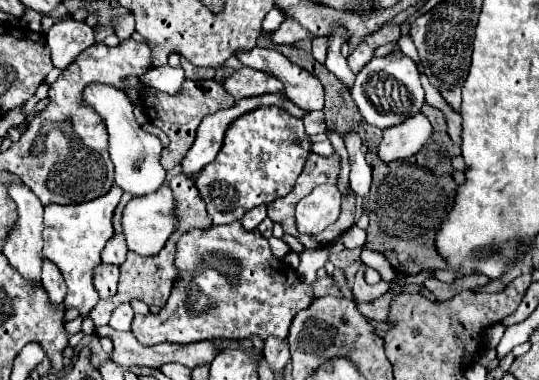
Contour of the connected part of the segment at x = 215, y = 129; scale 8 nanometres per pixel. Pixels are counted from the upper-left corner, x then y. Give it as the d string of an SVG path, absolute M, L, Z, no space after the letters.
M274 93L274 95L260 95L260 97L248 97L248 99L240 99L234 103L234 107L230 109L222 109L210 117L204 117L204 121L198 127L198 137L194 141L194 145L188 149L186 157L182 159L182 173L192 177L196 175L204 165L212 163L214 157L218 155L220 147L222 147L222 139L224 139L224 131L228 129L228 125L238 119L240 115L260 107L260 105L278 105L282 109L286 109L290 115L294 117L304 117L306 111L298 109L294 103L290 103L282 93Z

